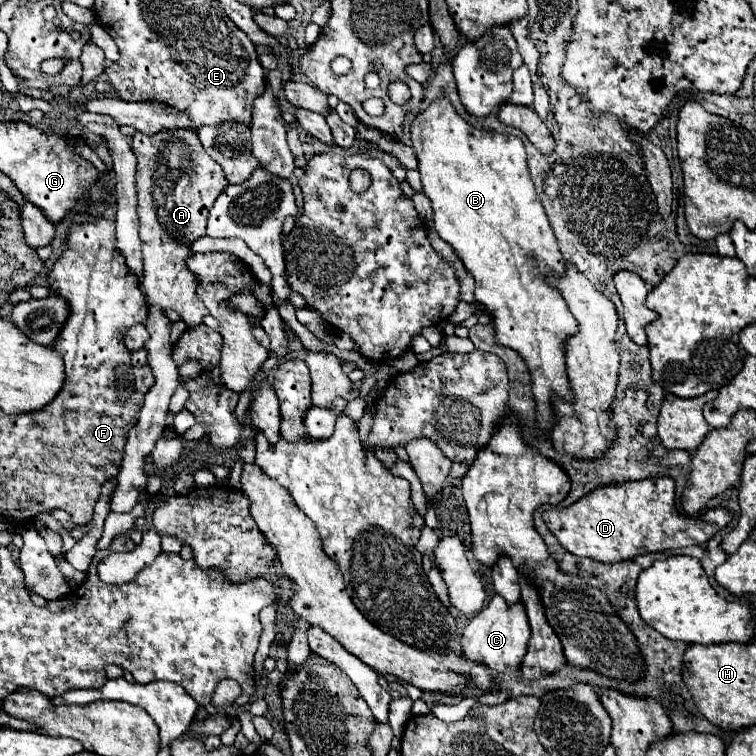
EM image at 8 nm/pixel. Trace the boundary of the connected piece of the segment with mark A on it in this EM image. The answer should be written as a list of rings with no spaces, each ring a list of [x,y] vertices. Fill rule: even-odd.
[[[186,129],[158,131],[154,135],[136,131],[132,137],[132,151],[138,159],[136,191],[144,255],[142,289],[146,291],[150,305],[160,307],[162,311],[174,309],[186,327],[196,327],[210,311],[198,301],[198,277],[186,267],[186,259],[194,257],[190,243],[206,235],[208,211],[228,185],[224,171],[204,151],[198,135]]]

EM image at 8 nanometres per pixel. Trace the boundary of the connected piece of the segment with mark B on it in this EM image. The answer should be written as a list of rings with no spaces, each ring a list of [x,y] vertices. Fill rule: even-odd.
[[[446,95],[434,99],[428,109],[416,115],[410,139],[414,153],[418,157],[418,171],[422,177],[422,191],[432,203],[434,211],[434,225],[438,235],[448,241],[458,257],[464,261],[464,267],[472,273],[476,281],[474,299],[494,315],[494,329],[496,329],[496,341],[500,345],[506,345],[514,351],[518,351],[524,361],[530,367],[532,373],[532,391],[536,399],[538,409],[538,429],[548,431],[554,423],[554,413],[550,407],[550,395],[556,393],[564,399],[572,399],[570,395],[570,383],[566,377],[566,365],[564,365],[564,339],[568,335],[574,335],[578,331],[574,315],[570,315],[570,309],[566,307],[566,301],[562,295],[544,283],[546,271],[562,271],[564,269],[564,257],[556,245],[552,227],[546,219],[544,207],[538,201],[538,195],[534,191],[528,165],[526,165],[526,151],[516,135],[506,135],[498,131],[486,131],[470,125],[464,121],[450,99]],[[528,257],[536,257],[534,263],[528,261]]]

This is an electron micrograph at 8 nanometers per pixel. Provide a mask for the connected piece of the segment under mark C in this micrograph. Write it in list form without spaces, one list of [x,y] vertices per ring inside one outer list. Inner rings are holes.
[[[494,595],[492,601],[476,617],[470,619],[460,641],[464,655],[470,661],[484,663],[494,671],[518,673],[518,667],[526,653],[528,639],[530,639],[530,623],[526,623],[526,611],[522,611],[522,601],[508,605],[500,595]]]

